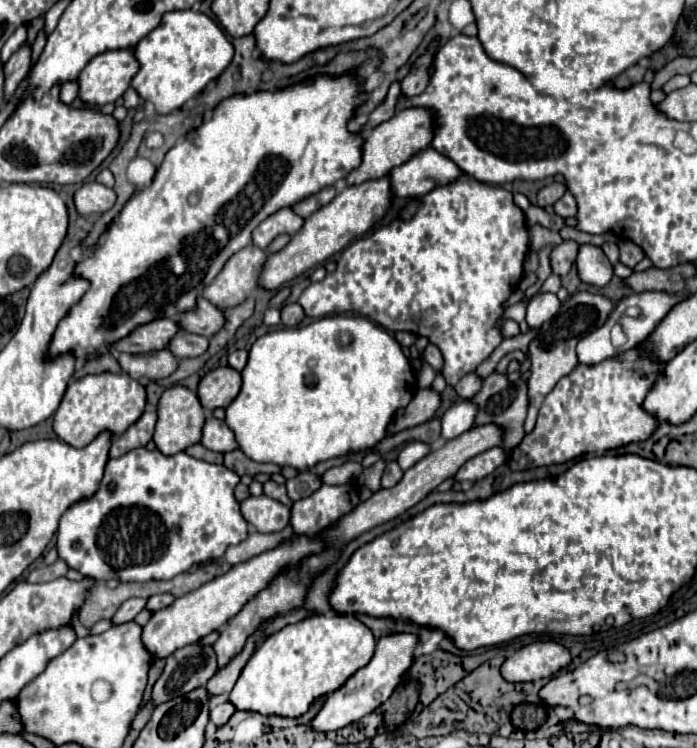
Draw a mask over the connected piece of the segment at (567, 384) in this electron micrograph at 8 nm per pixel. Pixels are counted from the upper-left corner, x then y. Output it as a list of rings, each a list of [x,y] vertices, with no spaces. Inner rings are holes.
[[[631,348],[619,358],[611,358],[611,362],[601,362],[599,366],[579,364],[545,396],[535,430],[509,452],[509,468],[519,472],[563,464],[583,454],[599,456],[629,442],[647,440],[655,430],[657,420],[651,418],[641,404],[661,368],[663,364],[651,362],[641,348]]]

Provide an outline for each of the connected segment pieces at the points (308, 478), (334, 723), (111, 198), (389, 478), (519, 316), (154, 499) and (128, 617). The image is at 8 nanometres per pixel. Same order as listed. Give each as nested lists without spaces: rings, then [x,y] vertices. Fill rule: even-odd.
[[[311,472],[297,474],[295,478],[287,480],[287,492],[289,492],[289,498],[293,502],[311,496],[317,488],[321,488],[321,478],[317,474],[311,474]]]
[[[393,632],[387,636],[381,636],[377,640],[377,650],[375,656],[371,658],[371,662],[367,666],[363,666],[361,670],[357,670],[345,686],[341,686],[339,690],[335,690],[333,694],[327,696],[321,712],[315,716],[315,720],[311,722],[311,726],[319,732],[327,732],[327,730],[339,730],[367,714],[371,714],[375,708],[379,708],[401,684],[403,676],[407,674],[407,670],[413,666],[415,662],[415,650],[419,646],[419,636],[417,634],[409,634],[409,632]]]
[[[89,182],[89,184],[83,184],[75,196],[73,196],[73,202],[75,202],[75,210],[83,216],[87,214],[103,214],[107,212],[113,204],[115,204],[115,192],[99,182]]]
[[[387,462],[383,478],[381,478],[381,488],[393,488],[401,478],[403,478],[401,466],[397,462]]]
[[[529,300],[525,302],[518,302],[514,305],[507,307],[505,310],[505,314],[503,314],[503,318],[512,319],[518,323],[524,321],[528,303]]]
[[[135,448],[119,458],[111,458],[105,466],[105,476],[101,480],[99,490],[95,492],[95,496],[91,496],[89,500],[81,500],[77,504],[73,504],[61,518],[59,522],[59,530],[57,530],[57,552],[59,558],[67,562],[69,568],[79,570],[83,576],[87,578],[95,578],[99,582],[107,582],[111,578],[119,580],[119,582],[149,582],[149,580],[171,580],[177,574],[187,572],[191,566],[203,566],[209,564],[211,560],[221,560],[227,546],[231,544],[239,544],[241,540],[247,538],[247,520],[241,514],[241,506],[235,500],[233,492],[235,486],[239,484],[239,476],[231,470],[227,470],[225,466],[217,466],[217,464],[209,464],[205,460],[197,460],[193,456],[189,456],[187,452],[179,452],[175,456],[165,456],[159,450],[147,450],[147,448]]]
[[[129,598],[127,602],[123,602],[123,606],[117,610],[117,614],[111,618],[111,622],[115,626],[125,624],[125,622],[131,622],[145,608],[145,602],[147,600],[143,600],[143,598]]]

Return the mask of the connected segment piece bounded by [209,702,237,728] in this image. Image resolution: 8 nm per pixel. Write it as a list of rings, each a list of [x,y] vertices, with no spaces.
[[[223,702],[223,704],[219,704],[219,706],[215,706],[215,708],[211,710],[209,718],[211,718],[211,722],[213,722],[217,728],[221,728],[221,726],[233,716],[235,710],[237,710],[237,708],[235,708],[231,702]]]

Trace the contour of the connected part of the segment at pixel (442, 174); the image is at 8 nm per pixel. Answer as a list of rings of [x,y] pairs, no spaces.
[[[427,148],[403,166],[391,170],[391,188],[395,196],[425,196],[437,186],[445,186],[463,176],[463,170],[447,156]]]

